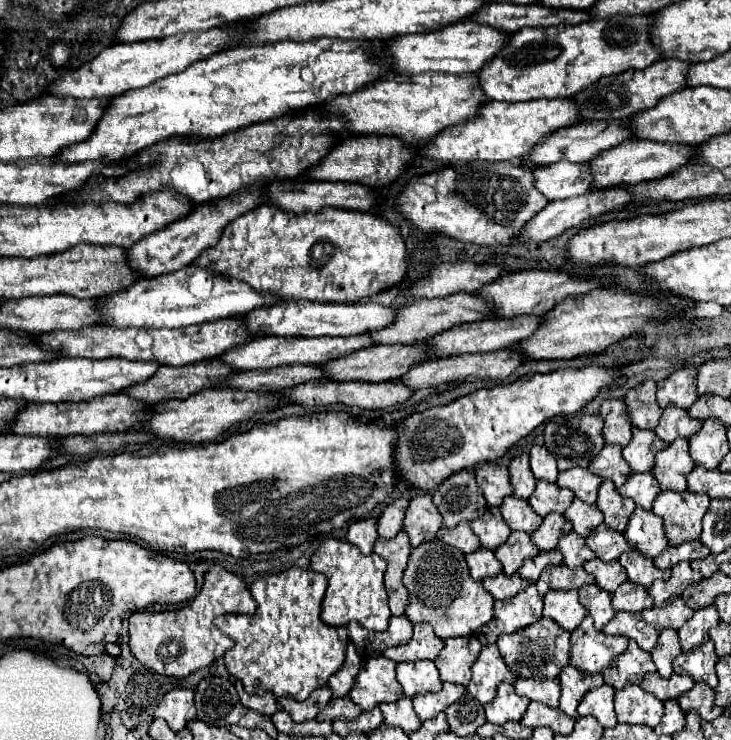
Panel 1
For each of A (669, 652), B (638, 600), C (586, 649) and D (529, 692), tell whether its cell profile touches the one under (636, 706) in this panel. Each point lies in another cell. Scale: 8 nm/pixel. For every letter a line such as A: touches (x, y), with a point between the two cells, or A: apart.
A: apart
B: apart
C: apart
D: apart

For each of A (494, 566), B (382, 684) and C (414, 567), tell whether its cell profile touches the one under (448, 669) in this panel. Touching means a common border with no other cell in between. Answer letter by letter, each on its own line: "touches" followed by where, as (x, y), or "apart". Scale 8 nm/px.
A: apart
B: apart
C: touches (458, 636)

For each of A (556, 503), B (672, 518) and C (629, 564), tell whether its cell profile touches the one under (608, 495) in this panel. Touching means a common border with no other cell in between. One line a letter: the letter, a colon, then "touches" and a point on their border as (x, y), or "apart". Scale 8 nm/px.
A: apart
B: apart
C: apart

